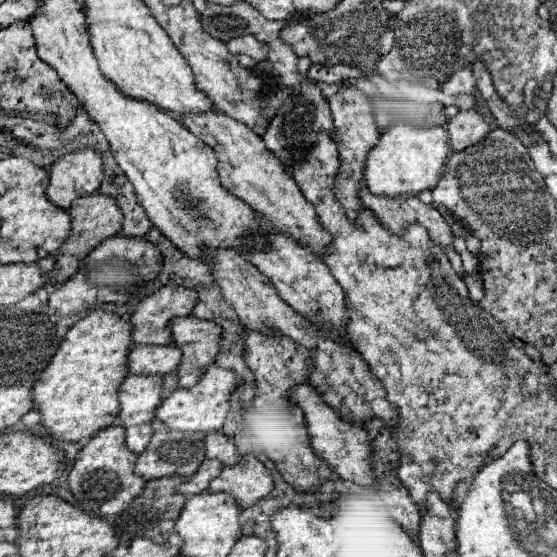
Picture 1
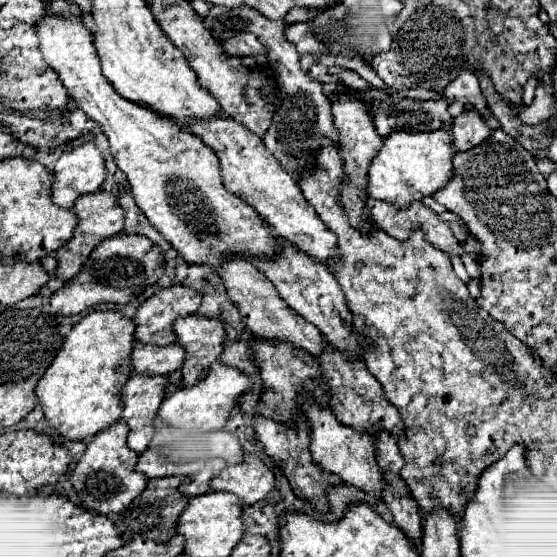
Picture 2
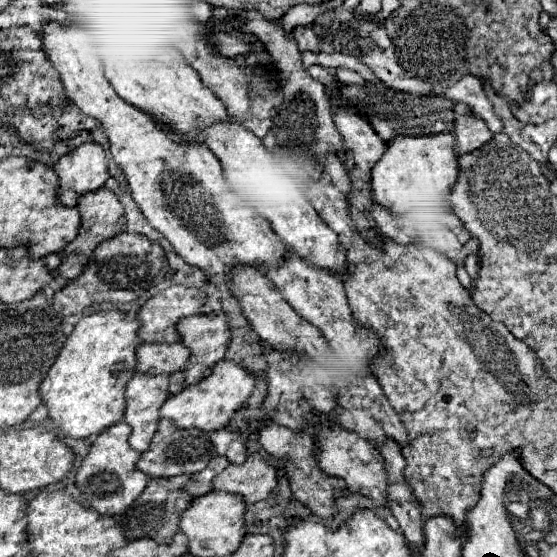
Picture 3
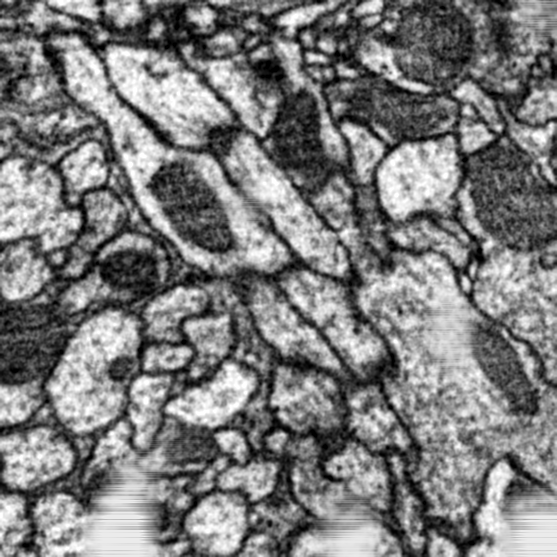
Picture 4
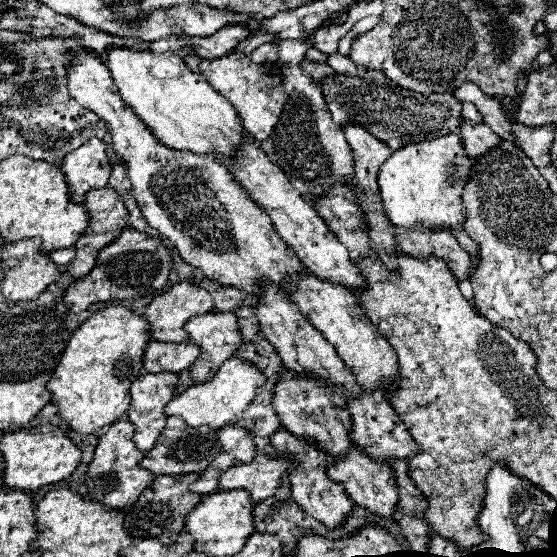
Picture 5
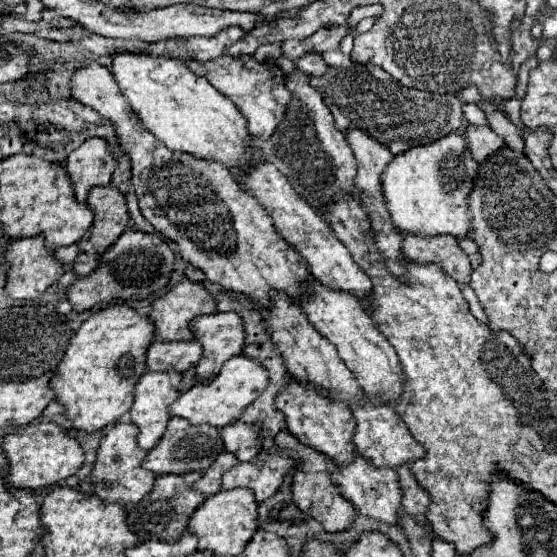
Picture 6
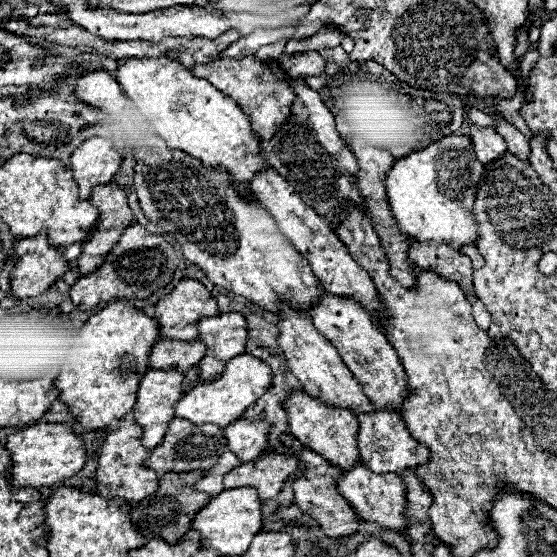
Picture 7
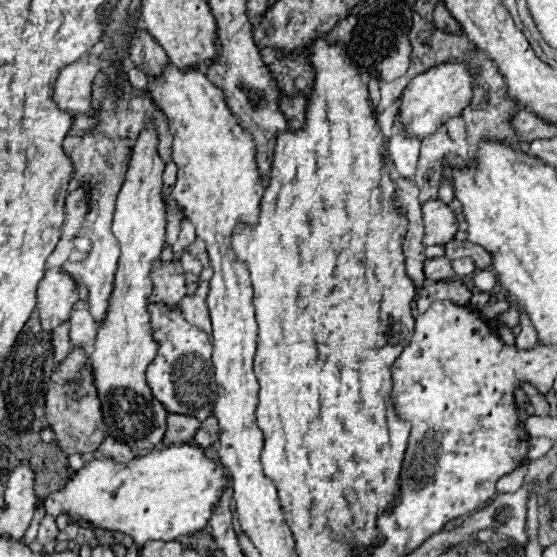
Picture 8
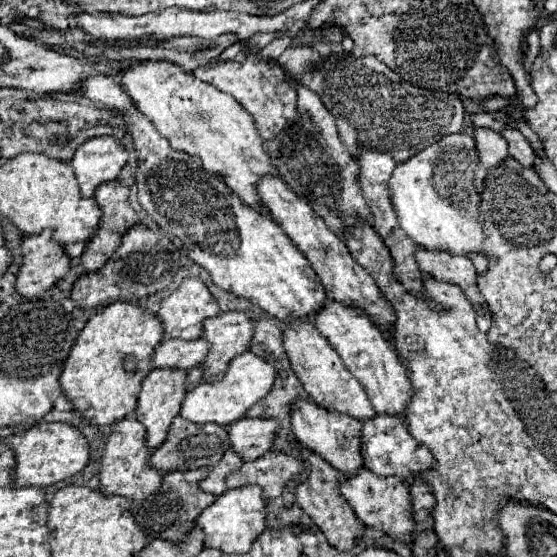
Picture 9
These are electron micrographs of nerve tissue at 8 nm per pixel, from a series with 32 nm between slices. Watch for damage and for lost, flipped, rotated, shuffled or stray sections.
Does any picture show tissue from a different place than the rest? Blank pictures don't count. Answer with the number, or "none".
8

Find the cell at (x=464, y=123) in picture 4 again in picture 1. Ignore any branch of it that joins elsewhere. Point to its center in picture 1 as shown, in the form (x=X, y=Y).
(x=468, y=127)

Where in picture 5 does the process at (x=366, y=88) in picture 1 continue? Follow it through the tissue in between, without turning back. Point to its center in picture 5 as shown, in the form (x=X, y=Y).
(x=343, y=66)

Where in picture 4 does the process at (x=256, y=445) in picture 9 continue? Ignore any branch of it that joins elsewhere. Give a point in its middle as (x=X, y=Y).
(x=232, y=442)

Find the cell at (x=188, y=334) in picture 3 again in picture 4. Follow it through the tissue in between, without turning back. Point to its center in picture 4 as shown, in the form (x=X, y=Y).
(x=211, y=334)

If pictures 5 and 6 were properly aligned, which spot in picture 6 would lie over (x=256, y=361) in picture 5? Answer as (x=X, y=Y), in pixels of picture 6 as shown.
(x=256, y=361)

